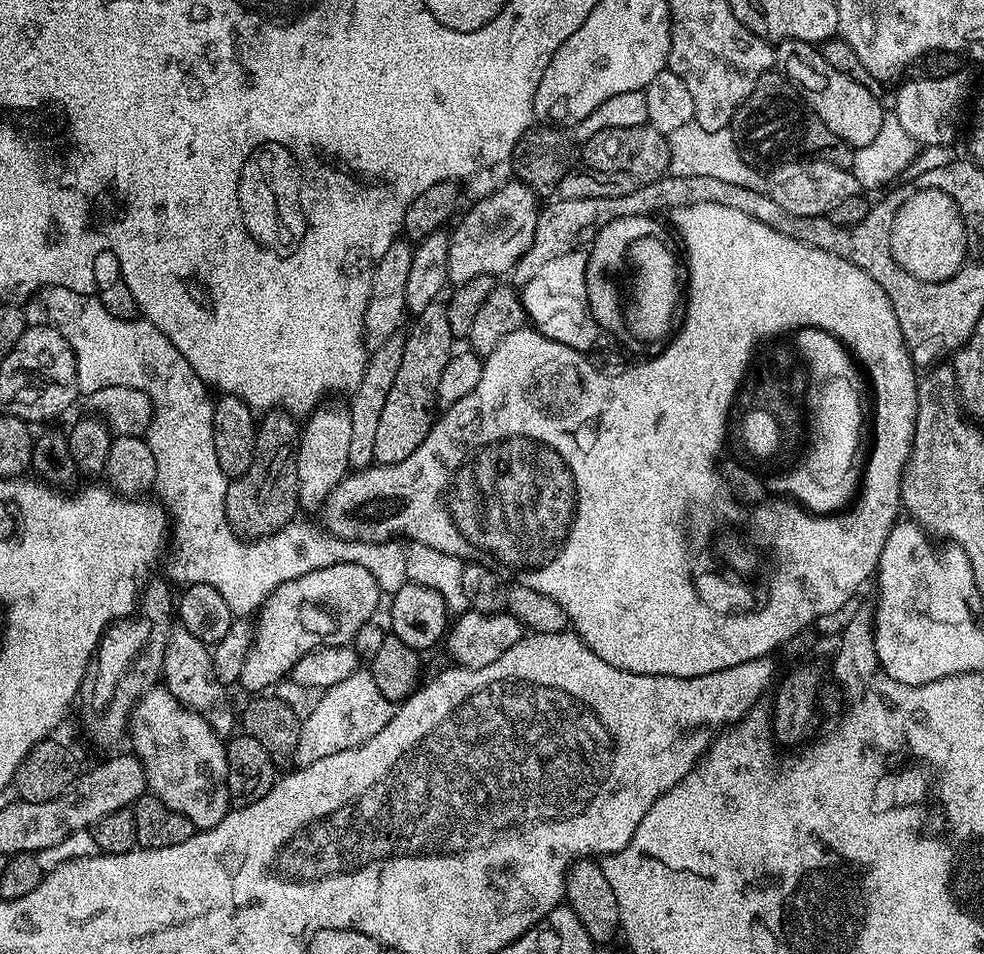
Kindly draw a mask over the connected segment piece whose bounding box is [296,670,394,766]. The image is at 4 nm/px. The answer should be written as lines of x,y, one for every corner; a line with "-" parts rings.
357,670
350,678
323,689
301,719
296,764
305,766
318,762
320,758
362,746
391,722
393,713
393,701
382,698
382,690
374,686
372,675

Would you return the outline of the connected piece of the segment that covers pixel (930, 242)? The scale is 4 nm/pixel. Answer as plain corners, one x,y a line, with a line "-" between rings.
921,188
913,191
913,193
912,196
906,196
903,199
899,212
895,215
894,226
891,227
891,242
894,244
897,264
908,273
917,273
925,279
948,280
956,274
958,266
961,265
961,255
965,246
965,229
960,225
959,216
957,216
959,207
952,196
940,188

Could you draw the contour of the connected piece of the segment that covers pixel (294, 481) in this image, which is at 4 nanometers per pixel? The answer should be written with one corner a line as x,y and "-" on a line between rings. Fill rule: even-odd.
276,414
273,420
264,423
259,427
256,438
256,453
254,462
250,462
250,470
246,474
235,477
229,483
226,490
226,506
224,513
228,519
228,525
232,527
232,532
245,542
261,542
268,536
274,535
287,529
292,523
292,515
298,512
300,502
300,491
298,490
298,462
296,461
298,452
294,445
298,440
298,428
291,415

